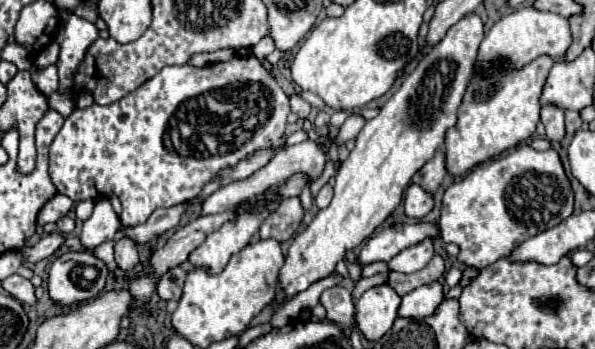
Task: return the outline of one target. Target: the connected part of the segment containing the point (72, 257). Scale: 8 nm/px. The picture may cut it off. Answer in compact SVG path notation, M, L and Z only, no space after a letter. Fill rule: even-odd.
M68 252L56 258L48 270L48 296L56 306L72 308L74 304L98 298L106 288L108 276L110 270L104 260L88 252ZM82 266L94 266L98 270L98 278L88 288L78 286L78 270Z

